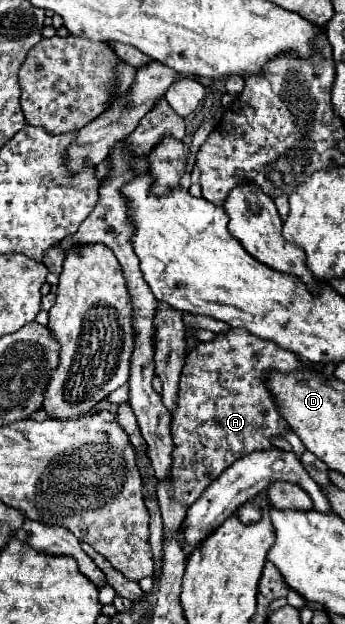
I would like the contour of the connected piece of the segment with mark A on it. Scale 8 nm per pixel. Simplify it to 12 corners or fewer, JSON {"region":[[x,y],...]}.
{"region":[[248,330],[196,346],[172,412],[164,536],[230,464],[290,426],[270,372],[306,364]]}

